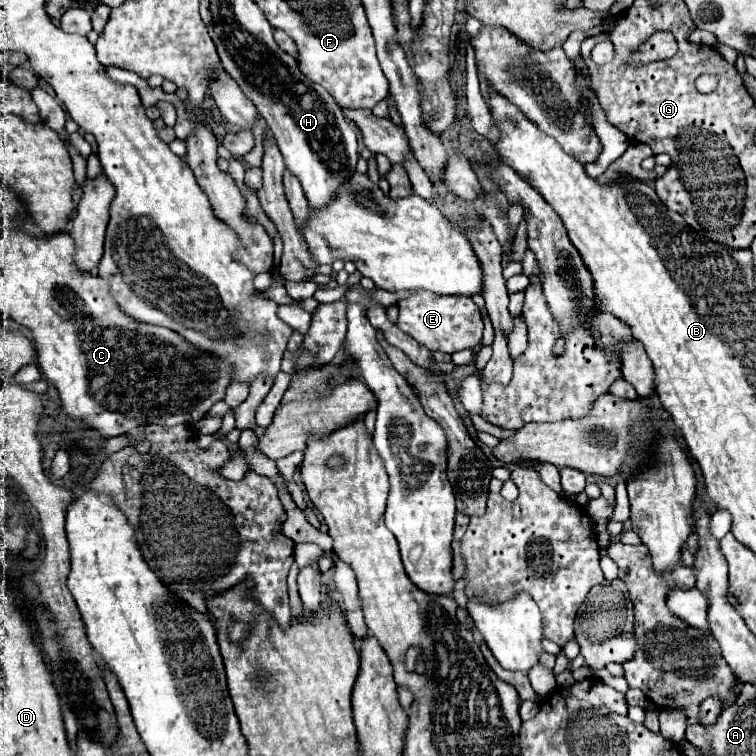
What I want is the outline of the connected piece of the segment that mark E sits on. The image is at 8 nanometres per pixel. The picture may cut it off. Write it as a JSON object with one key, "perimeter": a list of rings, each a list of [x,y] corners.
{"perimeter":[[[411,292],[409,298],[399,300],[399,320],[397,326],[413,336],[419,344],[429,350],[439,350],[453,354],[457,350],[475,348],[481,342],[483,318],[475,302],[467,296],[439,296],[431,292]]]}

